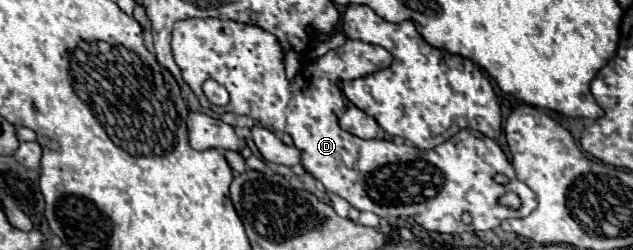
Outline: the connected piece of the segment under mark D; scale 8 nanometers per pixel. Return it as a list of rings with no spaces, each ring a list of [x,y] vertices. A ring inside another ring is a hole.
[[[192,18],[180,20],[180,22],[174,24],[172,54],[174,54],[176,64],[182,70],[184,82],[192,88],[192,92],[196,94],[200,104],[204,108],[210,108],[210,110],[218,112],[218,114],[222,114],[222,112],[244,114],[244,116],[250,116],[256,124],[260,124],[264,128],[270,128],[272,132],[290,134],[292,140],[294,140],[294,146],[302,152],[302,166],[306,168],[306,172],[310,172],[316,180],[320,180],[328,192],[346,198],[350,206],[354,206],[358,210],[374,212],[380,218],[410,216],[424,230],[444,232],[444,234],[460,234],[460,232],[466,232],[466,230],[472,230],[472,232],[492,230],[492,228],[500,226],[502,220],[524,218],[536,208],[536,194],[516,178],[516,172],[514,172],[512,164],[508,162],[508,158],[504,156],[504,152],[500,150],[500,146],[492,138],[488,138],[480,132],[460,130],[454,138],[450,138],[448,142],[444,142],[436,148],[420,150],[420,148],[408,146],[408,144],[398,146],[398,144],[388,142],[388,140],[362,140],[362,138],[352,136],[350,132],[346,132],[338,126],[338,118],[334,114],[332,104],[344,104],[340,84],[344,80],[370,76],[370,74],[378,72],[380,68],[388,68],[388,64],[392,64],[392,54],[386,48],[374,46],[374,44],[364,44],[360,40],[346,40],[346,44],[342,48],[330,50],[326,56],[314,58],[314,62],[312,60],[302,60],[300,70],[298,70],[298,74],[292,82],[286,78],[284,50],[282,50],[280,42],[276,40],[274,34],[258,32],[258,48],[234,48],[232,52],[234,52],[234,56],[232,56],[234,68],[210,68],[208,62],[206,62],[206,66],[202,66],[200,64],[200,48],[192,48]],[[206,78],[216,80],[218,84],[222,84],[228,90],[228,94],[230,94],[228,106],[212,106],[204,98],[202,82]],[[498,172],[506,174],[510,178],[508,186],[498,186],[494,182],[494,174],[498,174]],[[506,192],[514,192],[524,202],[524,210],[504,210],[504,206],[500,204],[500,198]],[[462,212],[472,214],[472,226],[462,224],[462,220],[460,220]]]

